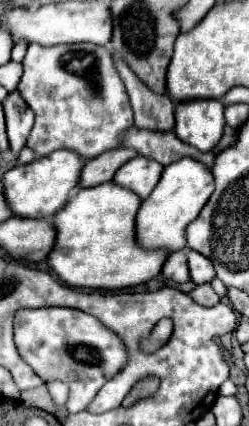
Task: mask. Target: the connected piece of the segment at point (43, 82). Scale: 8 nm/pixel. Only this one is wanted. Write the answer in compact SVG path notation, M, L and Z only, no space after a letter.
M59 44L51 48L29 46L23 58L23 76L17 86L21 98L35 112L35 126L27 140L27 146L35 150L37 158L47 156L59 148L75 150L83 156L83 160L95 158L111 148L121 146L119 134L133 126L133 112L129 104L129 96L117 70L113 68L113 52L97 44Z

